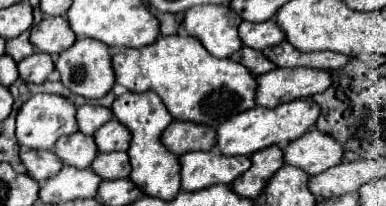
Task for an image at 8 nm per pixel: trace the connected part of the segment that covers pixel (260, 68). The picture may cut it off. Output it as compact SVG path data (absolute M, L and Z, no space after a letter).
M240 48L240 52L236 52L232 56L232 60L246 64L246 68L256 76L266 74L276 68L276 64L272 64L272 60L268 60L260 50L254 50L254 48Z

